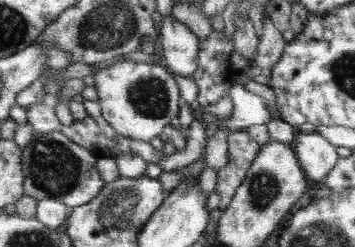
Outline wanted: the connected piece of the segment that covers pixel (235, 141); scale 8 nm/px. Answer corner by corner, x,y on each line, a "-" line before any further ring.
238,130
227,135
226,155
228,160
221,168
216,169
214,184
215,194
219,198
217,208
220,211
229,205
258,149
259,144
249,138
249,135
244,131

